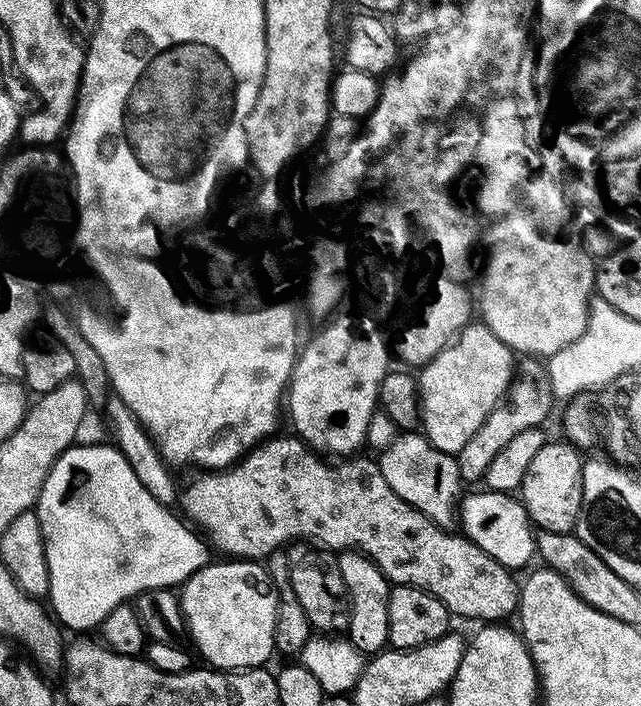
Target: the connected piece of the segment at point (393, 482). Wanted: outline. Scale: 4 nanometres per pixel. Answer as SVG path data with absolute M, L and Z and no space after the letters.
M404 430L396 435L400 436L394 437L378 455L382 478L386 478L390 490L394 490L402 502L414 506L440 527L451 529L458 520L458 505L462 495L460 467L455 455L438 450L419 431Z

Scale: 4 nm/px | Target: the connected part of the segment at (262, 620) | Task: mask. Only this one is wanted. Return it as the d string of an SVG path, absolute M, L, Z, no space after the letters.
M224 558L221 564L216 564L217 562L209 562L204 568L199 568L197 572L192 575L189 580L185 580L182 587L179 589L178 595L180 598L180 605L184 611L184 620L188 624L188 630L186 633L187 639L192 640L191 647L197 648L200 651L200 656L205 665L211 666L216 670L247 670L249 668L258 668L267 665L268 659L274 656L274 649L276 643L274 642L274 626L276 625L276 605L278 603L278 592L274 587L272 588L272 580L268 575L270 575L269 569L265 567L263 563L257 562L255 560L249 560L247 558Z

